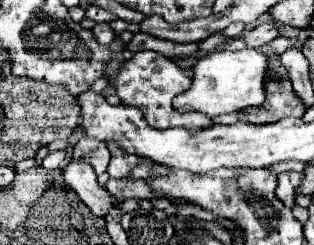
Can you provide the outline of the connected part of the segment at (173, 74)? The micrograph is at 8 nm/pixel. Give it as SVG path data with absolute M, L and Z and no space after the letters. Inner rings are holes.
M138 51L132 59L120 63L116 77L112 79L112 85L116 87L118 97L122 99L122 105L132 105L140 109L154 129L168 129L168 127L184 127L190 133L198 133L212 125L212 119L198 111L186 111L180 113L174 109L172 99L180 93L184 93L192 85L192 77L188 77L174 61L168 57L156 53L156 51Z

